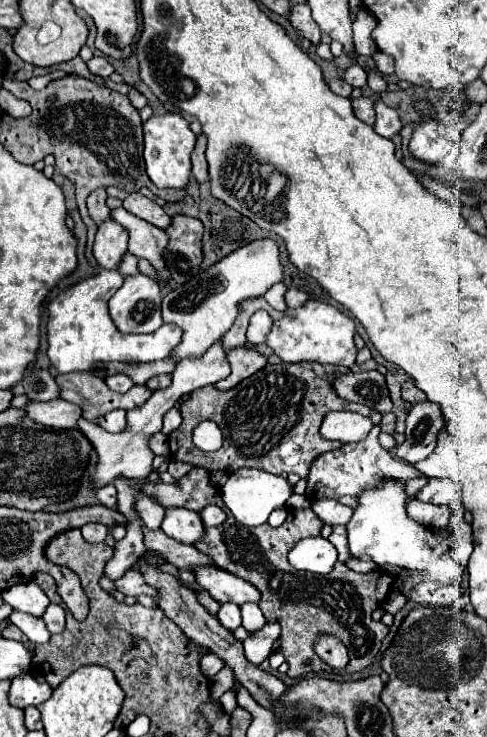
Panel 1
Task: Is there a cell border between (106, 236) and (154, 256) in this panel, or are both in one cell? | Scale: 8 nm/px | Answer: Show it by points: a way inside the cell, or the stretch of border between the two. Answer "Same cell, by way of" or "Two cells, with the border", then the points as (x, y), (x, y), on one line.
Two cells, with the border (110, 218), (113, 219), (114, 222), (117, 222), (119, 225), (121, 225), (121, 227), (124, 227), (126, 229), (126, 232), (128, 233), (128, 252)

